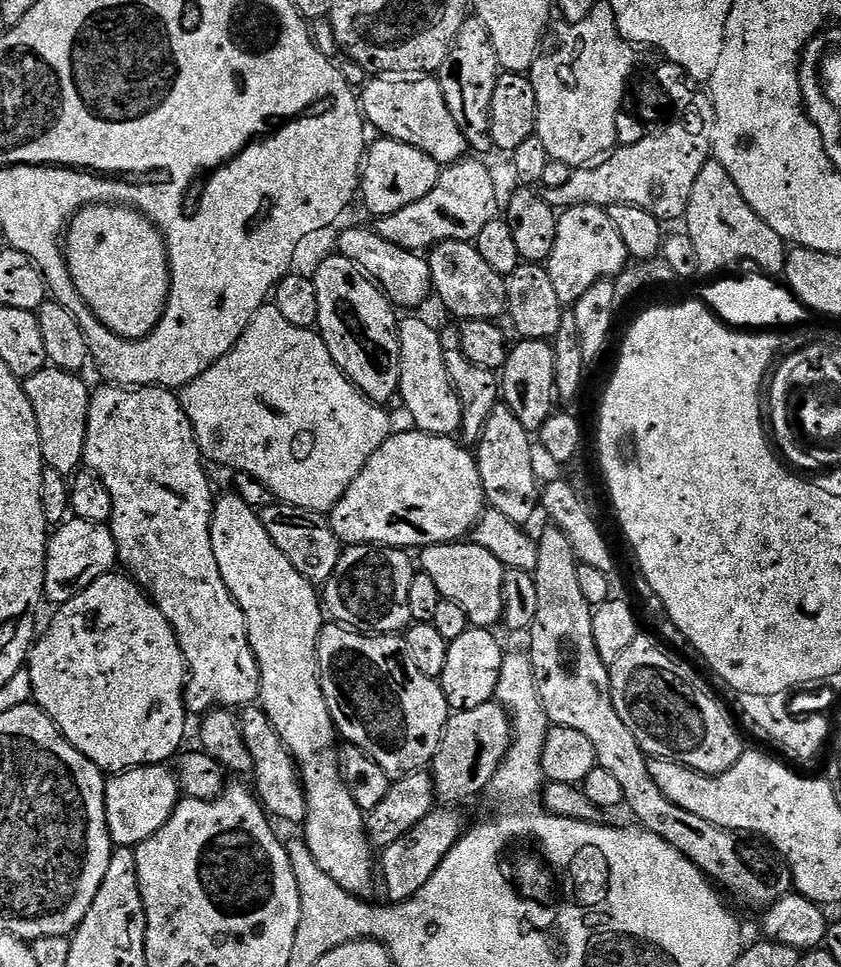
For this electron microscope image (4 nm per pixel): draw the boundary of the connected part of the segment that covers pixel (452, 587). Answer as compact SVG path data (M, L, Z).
M457 542L454 544L435 544L419 549L419 571L430 574L430 579L438 585L441 597L454 606L466 610L469 625L474 628L495 629L504 615L502 606L502 582L506 571L504 564L475 542Z

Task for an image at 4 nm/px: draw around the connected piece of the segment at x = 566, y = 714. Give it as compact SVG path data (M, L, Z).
M548 526L544 533L539 533L536 541L538 546L538 566L535 570L536 585L538 586L538 614L534 614L534 622L530 629L532 636L532 669L538 686L540 701L544 713L548 715L549 725L557 728L578 730L594 746L594 754L598 767L608 771L622 786L624 804L632 811L637 825L645 828L650 834L658 834L662 842L670 842L674 850L681 852L686 859L694 862L704 871L704 875L719 886L729 897L741 900L748 908L767 910L787 894L793 891L792 872L783 859L775 855L763 856L760 852L748 848L748 844L741 833L714 826L714 822L706 822L706 818L698 818L698 814L690 814L690 810L682 810L682 806L674 806L670 798L658 790L654 778L650 778L649 757L644 755L642 746L638 746L638 738L626 730L626 722L618 718L618 710L614 710L612 697L612 673L609 665L602 662L598 654L598 646L594 646L594 626L592 625L593 605L586 602L582 589L578 586L578 561L574 546L570 546L570 538L562 534L562 530L555 526Z

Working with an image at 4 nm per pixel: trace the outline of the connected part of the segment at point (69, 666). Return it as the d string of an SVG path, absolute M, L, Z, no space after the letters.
M109 574L98 578L90 586L86 586L86 590L82 590L74 598L70 598L70 602L59 605L53 611L56 613L53 614L48 629L45 632L43 629L39 633L38 639L33 643L32 651L29 652L26 661L26 670L30 674L30 682L32 683L32 700L34 703L60 727L60 732L66 739L83 756L90 758L90 762L97 764L100 771L105 774L125 772L128 768L141 768L144 764L162 764L171 761L181 751L180 743L184 740L184 716L186 717L184 707L186 665L178 638L174 634L170 622L166 622L162 610L158 610L158 606L149 600L143 588L127 575L116 575Z

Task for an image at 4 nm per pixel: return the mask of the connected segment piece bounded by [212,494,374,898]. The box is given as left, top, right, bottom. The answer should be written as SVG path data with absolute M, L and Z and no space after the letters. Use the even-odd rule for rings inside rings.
M229 494L215 501L212 509L212 545L214 558L218 558L218 570L222 570L222 582L226 582L234 602L238 602L246 618L250 646L260 671L259 707L270 718L274 730L300 769L300 782L308 802L308 815L302 821L302 838L310 846L314 862L322 866L322 870L330 874L330 878L334 878L342 890L361 898L367 897L367 892L372 888L372 876L374 880L374 846L368 838L365 813L360 811L358 802L354 802L340 772L336 723L330 718L330 706L326 706L320 685L318 642L320 631L326 623L321 597L314 585L305 576L298 574L298 570L294 570L290 558L286 558L286 554L274 546L274 538L266 534L266 526L262 526L259 511L242 502L238 495Z

